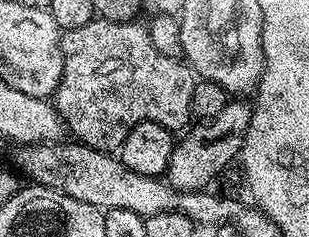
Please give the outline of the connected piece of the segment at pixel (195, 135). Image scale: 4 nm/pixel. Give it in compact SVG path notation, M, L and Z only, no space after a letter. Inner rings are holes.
M227 101L224 109L220 109L214 119L195 122L181 136L183 139L179 138L174 144L174 152L164 176L166 183L177 191L200 191L209 188L210 182L233 159L235 162L241 156L242 142L250 124L250 108L251 104L246 101Z

